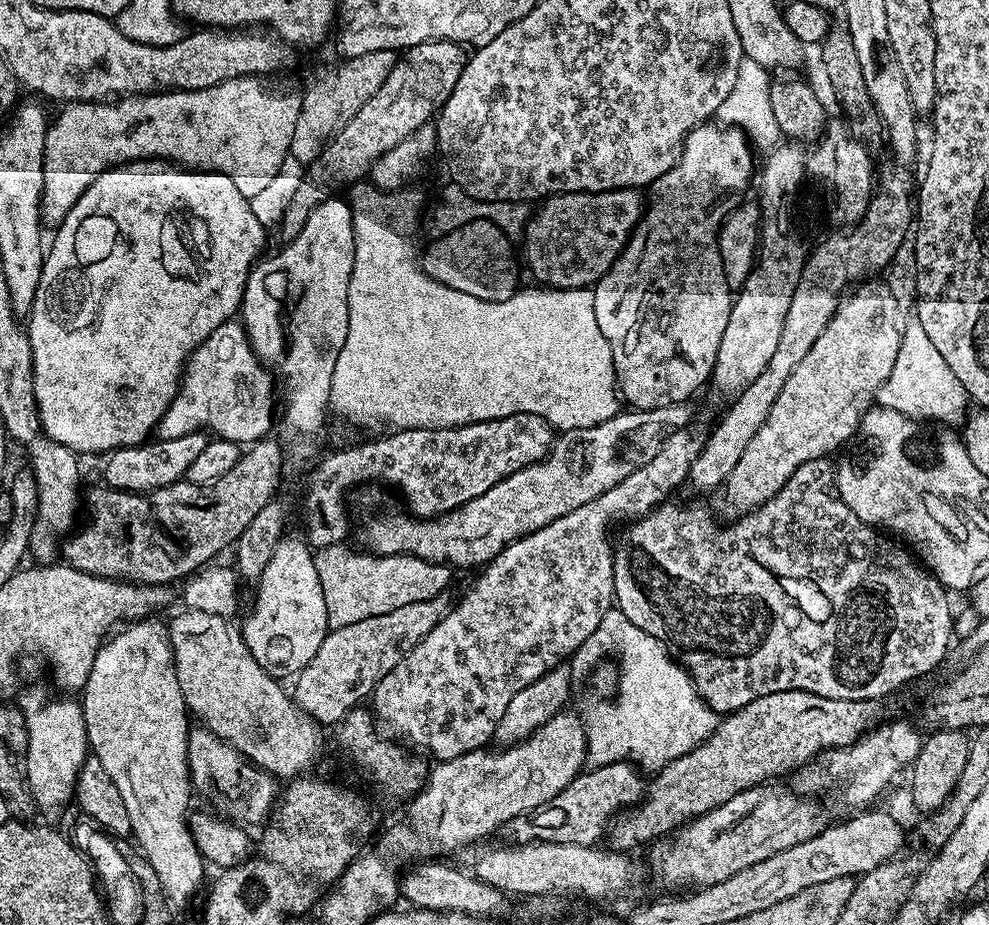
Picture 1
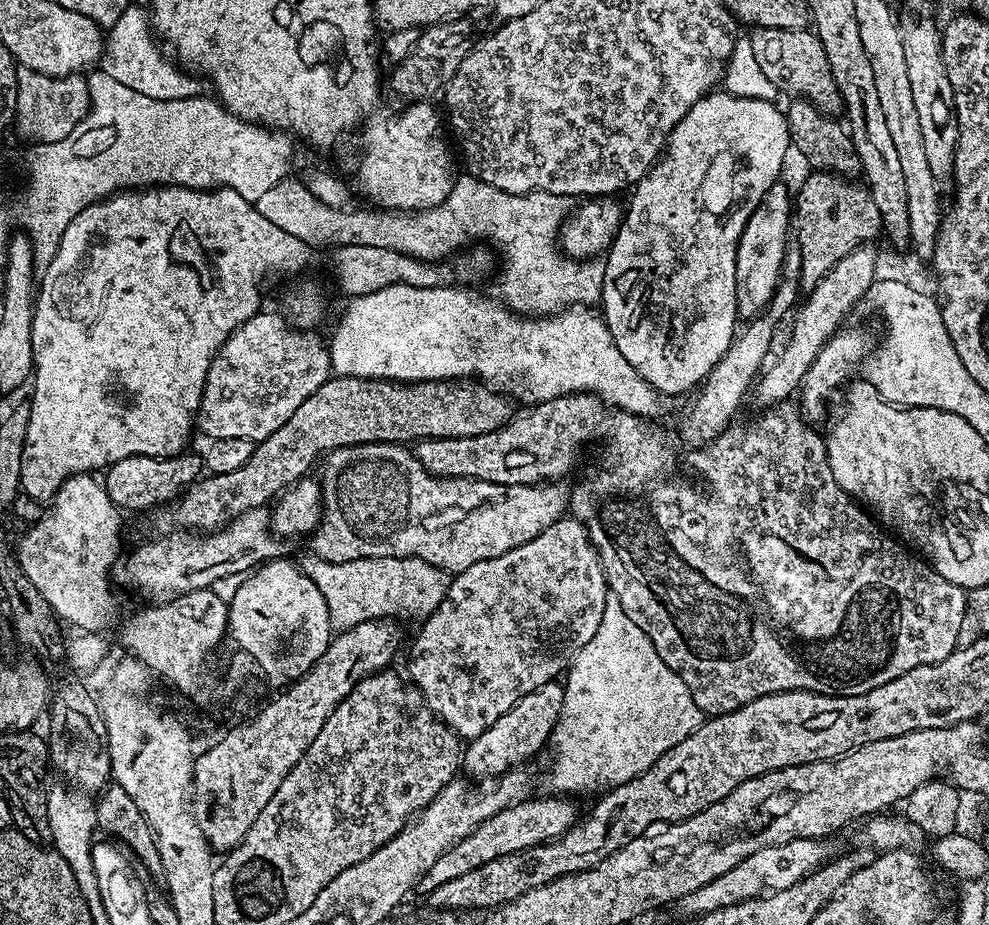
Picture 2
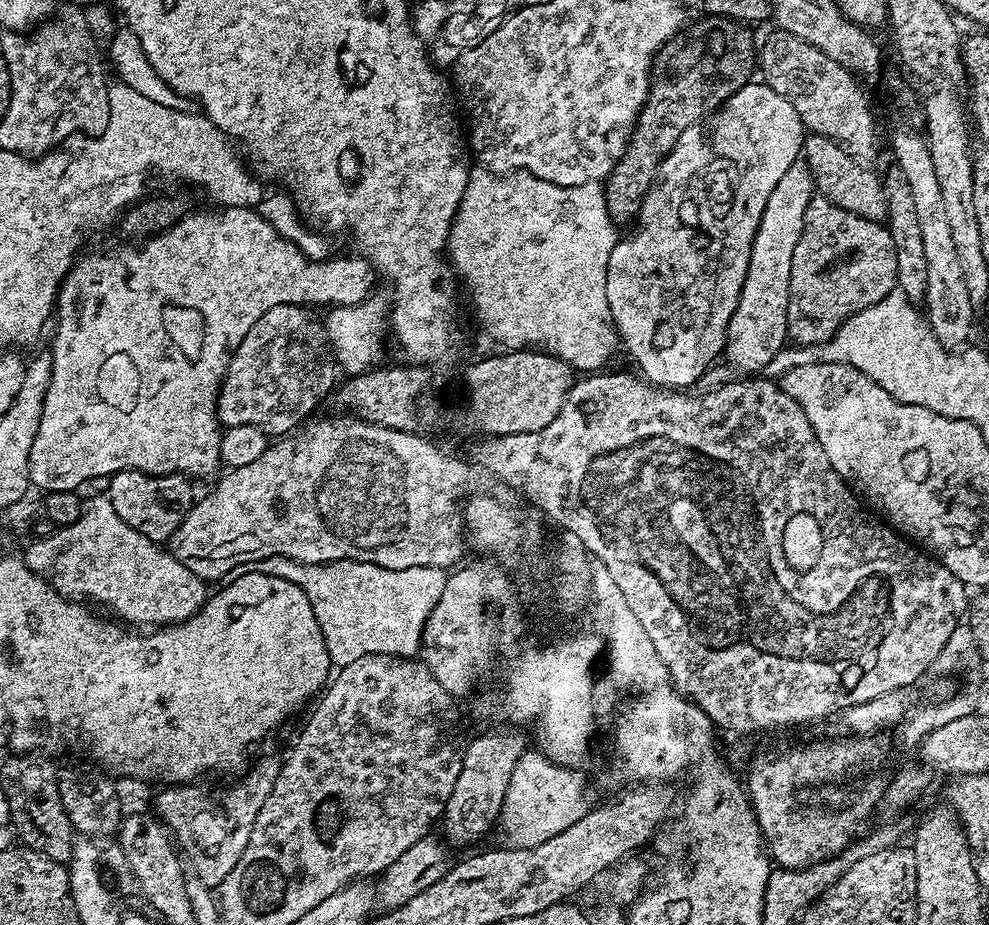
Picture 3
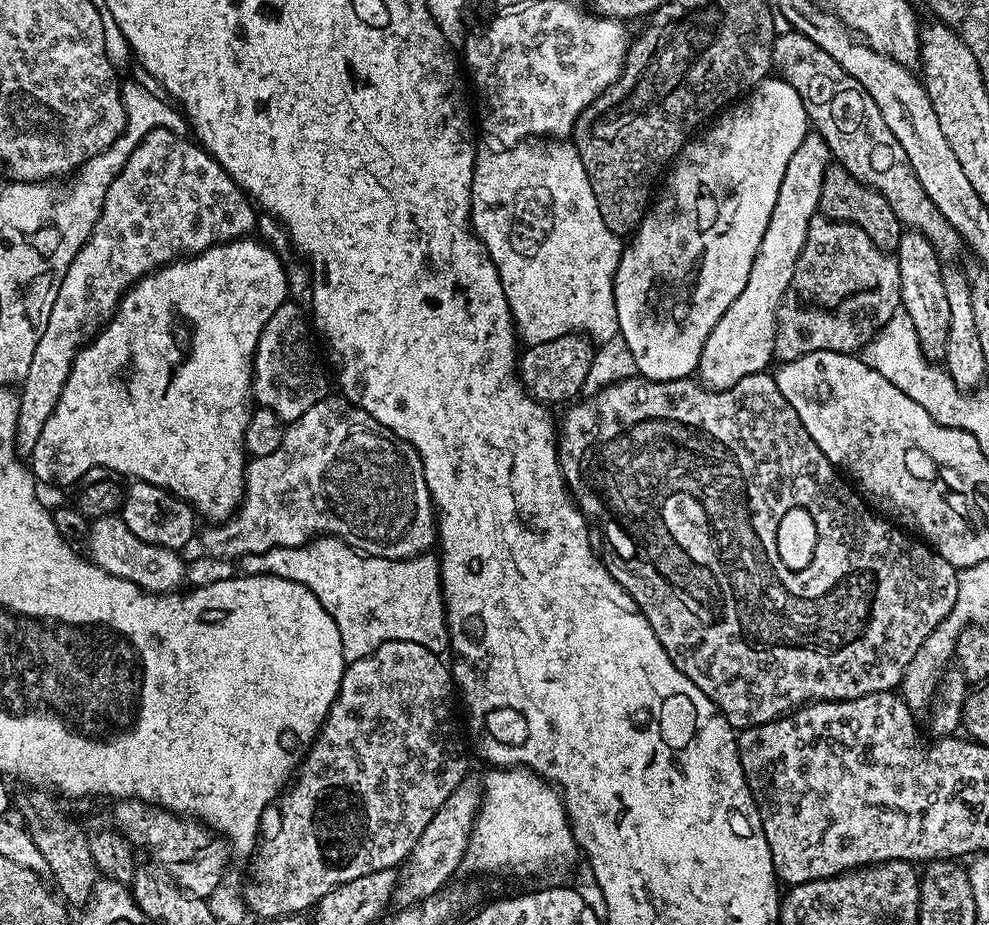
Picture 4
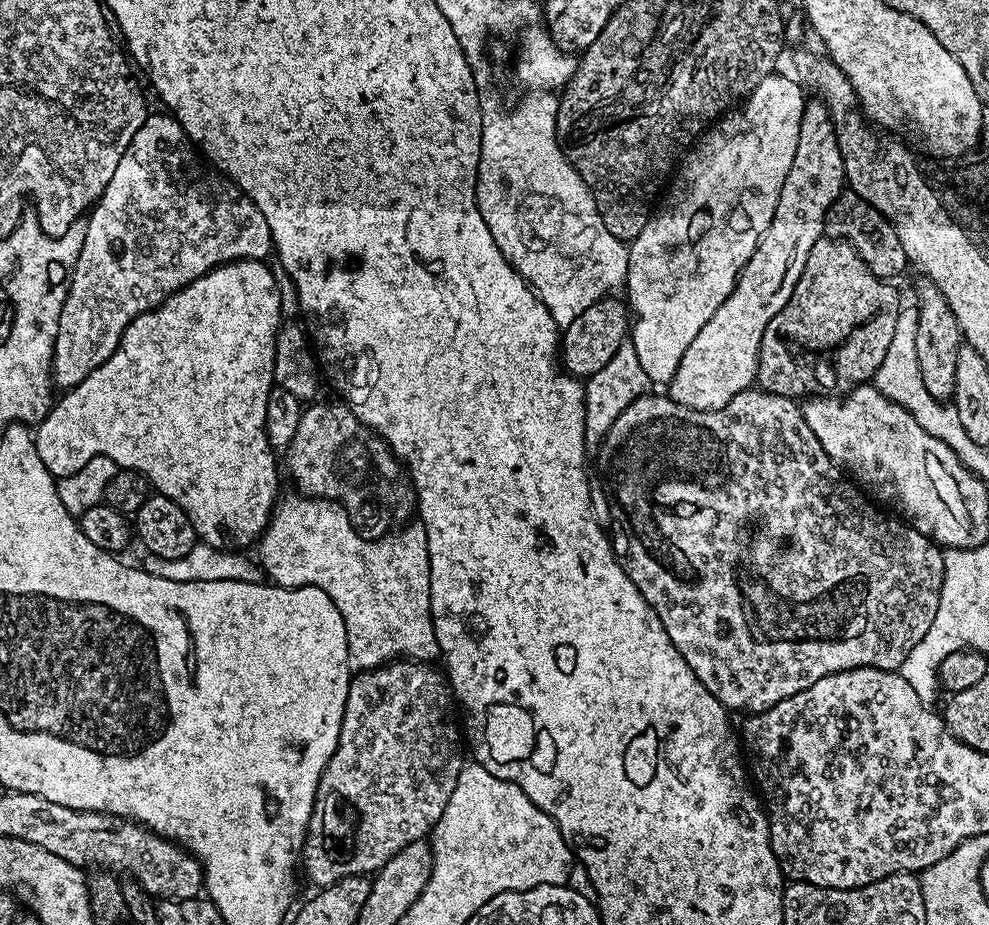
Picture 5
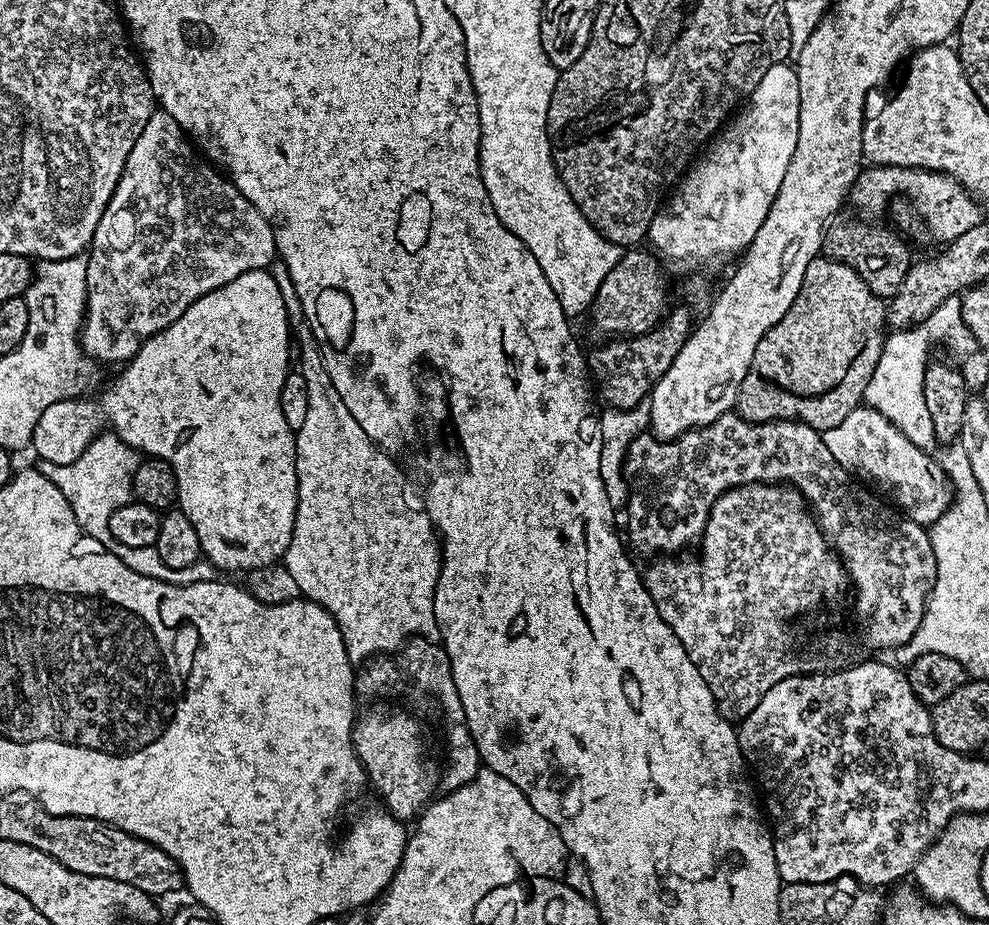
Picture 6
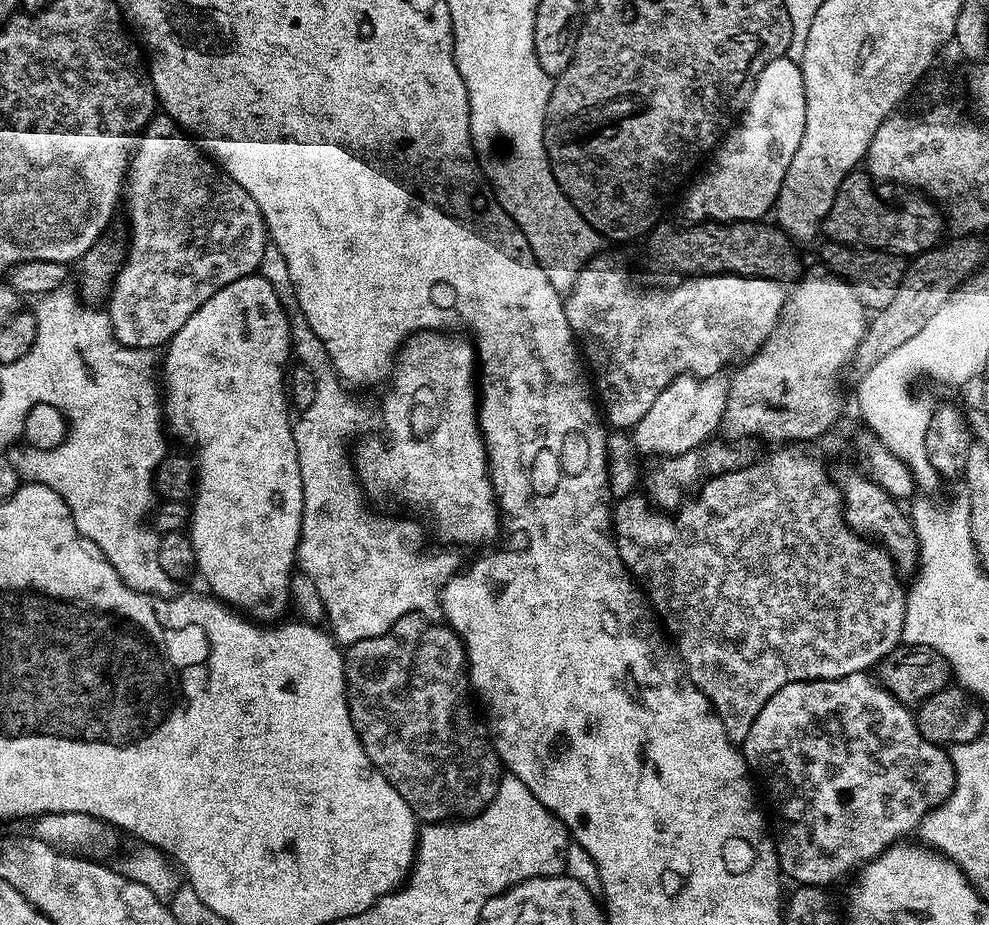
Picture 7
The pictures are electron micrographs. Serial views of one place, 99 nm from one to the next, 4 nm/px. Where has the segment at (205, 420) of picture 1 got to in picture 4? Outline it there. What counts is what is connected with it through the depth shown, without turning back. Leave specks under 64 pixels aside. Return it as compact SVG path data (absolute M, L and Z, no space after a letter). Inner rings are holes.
M285 301L263 327L255 350L252 374L253 401L259 407L274 410L286 424L300 418L330 392L324 368L314 348L309 319L305 311L303 314L301 308L292 303Z

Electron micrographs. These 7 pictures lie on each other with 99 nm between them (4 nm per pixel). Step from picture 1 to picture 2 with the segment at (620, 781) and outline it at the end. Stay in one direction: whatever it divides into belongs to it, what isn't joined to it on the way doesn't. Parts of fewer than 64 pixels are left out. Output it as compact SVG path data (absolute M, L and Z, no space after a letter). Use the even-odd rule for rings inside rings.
M564 794L547 795L537 795L535 798L518 802L494 814L494 818L479 824L469 836L450 846L450 850L446 850L446 854L442 854L442 858L438 858L438 862L434 862L430 870L426 870L426 874L420 876L419 891L431 894L438 886L442 886L442 882L450 882L470 870L478 870L478 866L486 866L486 862L494 862L494 858L502 858L515 852L526 852L539 844L559 840L562 834L566 834L578 822L576 804L572 801L575 799Z

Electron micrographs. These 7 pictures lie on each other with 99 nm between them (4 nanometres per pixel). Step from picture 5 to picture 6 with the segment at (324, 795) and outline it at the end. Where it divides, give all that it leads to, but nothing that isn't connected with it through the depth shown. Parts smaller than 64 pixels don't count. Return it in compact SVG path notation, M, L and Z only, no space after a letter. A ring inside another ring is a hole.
M376 702L369 712L355 717L352 726L352 745L364 768L367 783L384 799L383 807L401 822L419 817L426 805L437 795L442 772L428 753L424 728L408 712L390 708L389 703Z

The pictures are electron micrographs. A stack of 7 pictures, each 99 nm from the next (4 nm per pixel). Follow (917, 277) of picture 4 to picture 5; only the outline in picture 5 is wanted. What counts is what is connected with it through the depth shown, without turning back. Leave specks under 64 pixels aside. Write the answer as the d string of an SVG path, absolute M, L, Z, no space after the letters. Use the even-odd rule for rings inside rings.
M917 279L915 308L918 314L914 348L917 350L918 370L922 386L926 386L936 400L947 401L954 390L954 373L958 370L958 354L962 347L960 327L954 318L954 310L946 302L942 290L934 282Z

